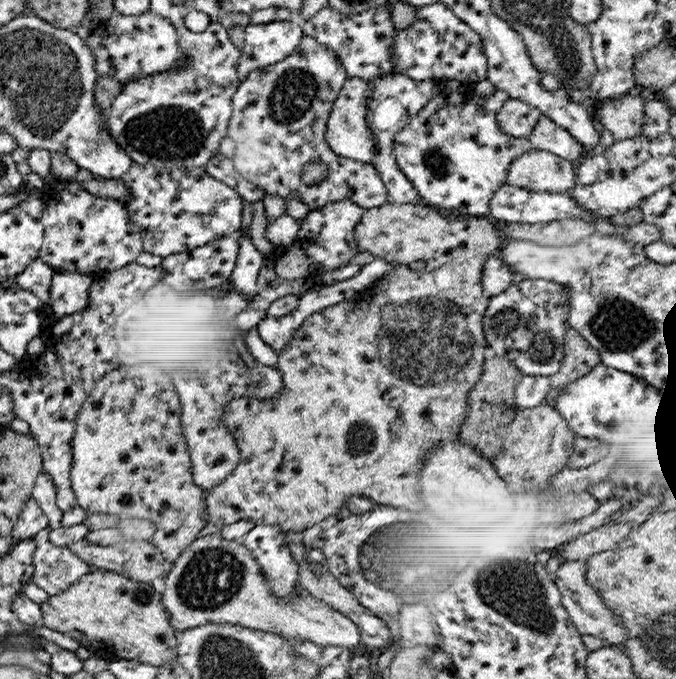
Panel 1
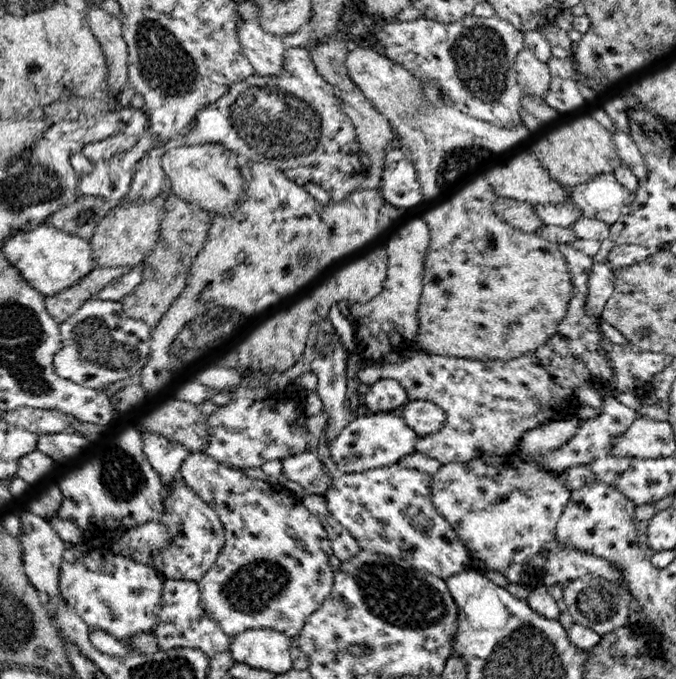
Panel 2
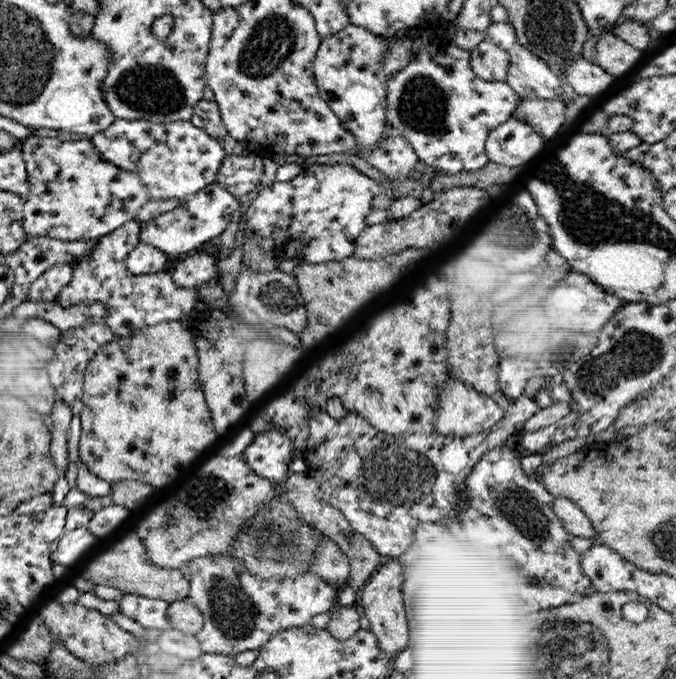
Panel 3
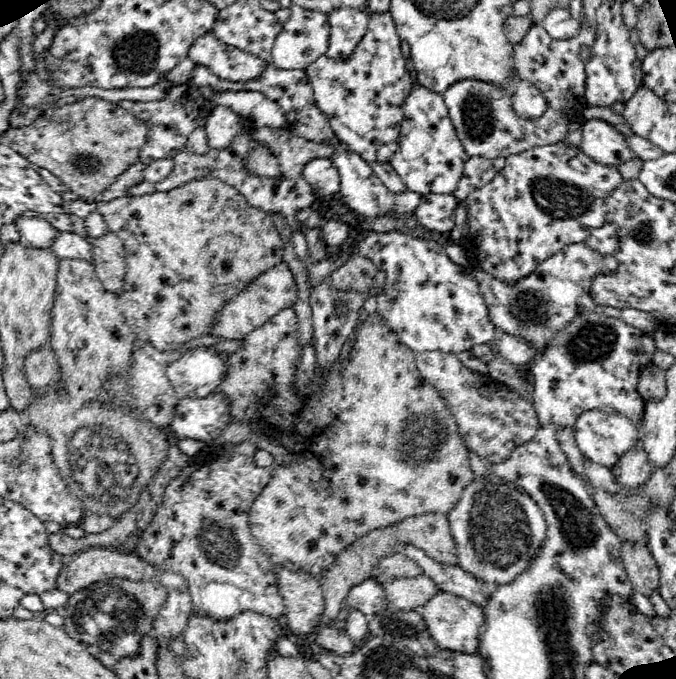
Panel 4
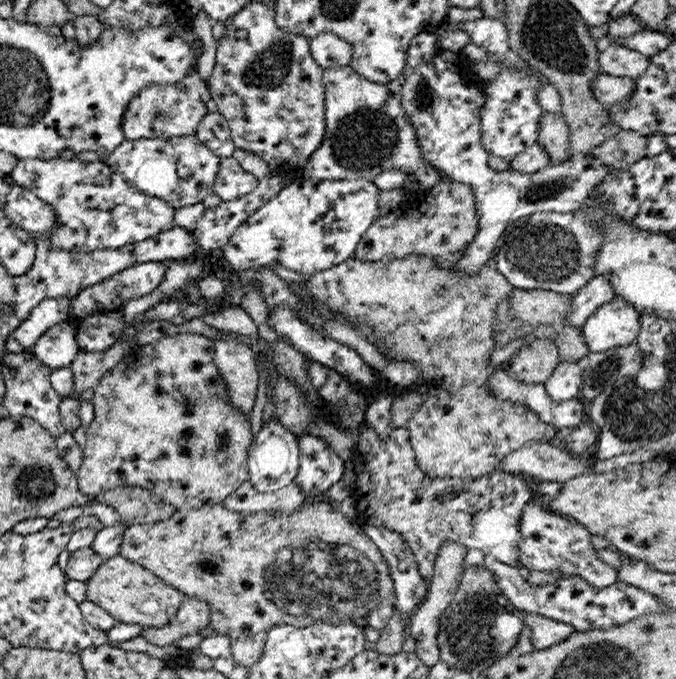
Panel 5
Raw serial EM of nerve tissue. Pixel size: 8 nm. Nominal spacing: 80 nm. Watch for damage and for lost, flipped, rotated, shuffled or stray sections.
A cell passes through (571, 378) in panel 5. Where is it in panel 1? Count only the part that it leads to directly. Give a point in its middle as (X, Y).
(501, 621)

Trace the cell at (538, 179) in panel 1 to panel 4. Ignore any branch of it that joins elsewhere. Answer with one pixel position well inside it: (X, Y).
(632, 469)

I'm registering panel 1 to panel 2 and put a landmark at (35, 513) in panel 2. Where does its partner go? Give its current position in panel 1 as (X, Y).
(513, 100)

